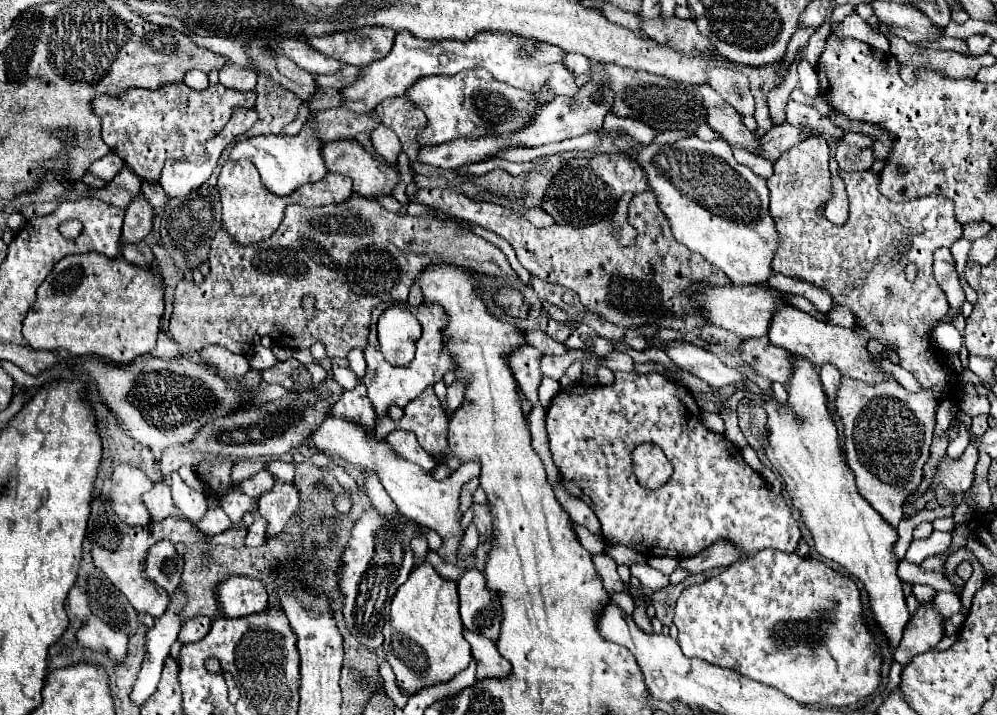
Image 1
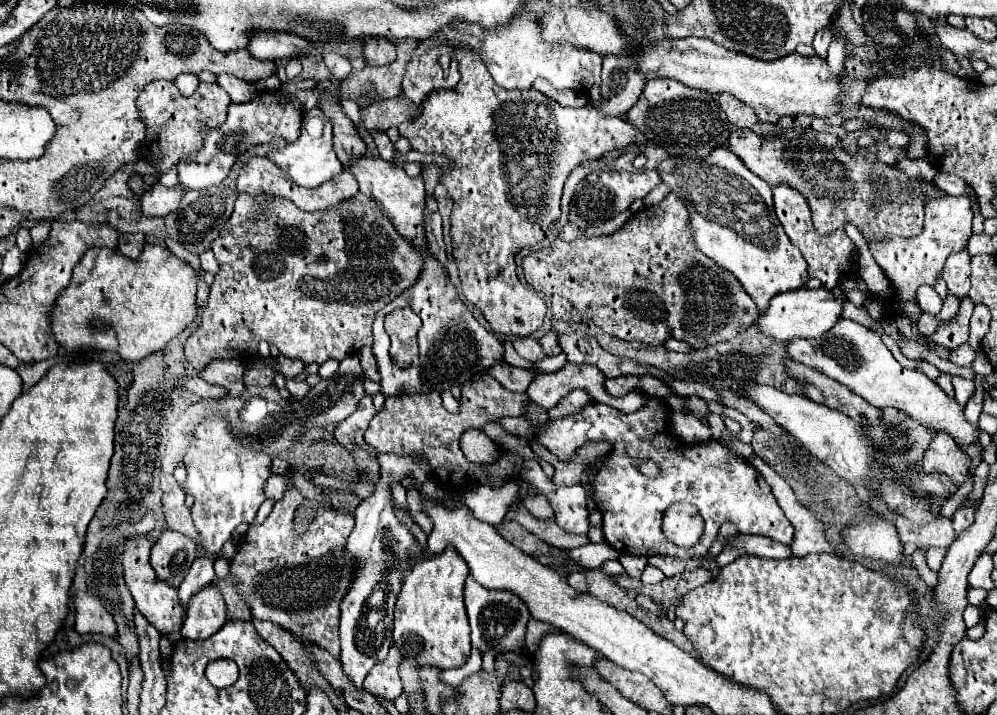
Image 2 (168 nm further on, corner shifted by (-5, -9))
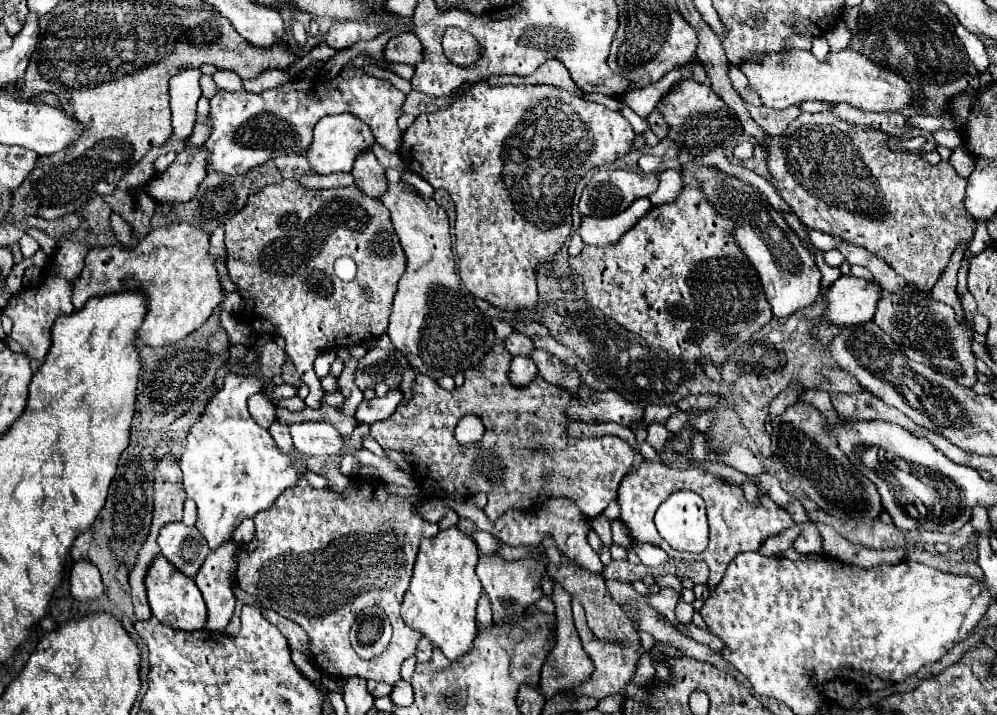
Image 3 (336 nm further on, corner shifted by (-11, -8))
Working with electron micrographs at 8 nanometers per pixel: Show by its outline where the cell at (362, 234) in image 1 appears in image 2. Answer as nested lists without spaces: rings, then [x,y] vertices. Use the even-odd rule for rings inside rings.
[[[357,192],[355,196],[339,202],[337,206],[331,206],[331,208],[325,208],[325,210],[319,210],[319,212],[299,210],[293,202],[283,200],[283,198],[273,198],[273,200],[267,202],[265,208],[261,208],[261,206],[257,206],[257,202],[249,194],[241,194],[241,196],[237,196],[235,210],[233,210],[231,218],[223,224],[223,228],[219,230],[219,236],[213,240],[211,248],[215,252],[215,258],[217,258],[221,270],[215,274],[215,282],[211,286],[209,302],[203,308],[203,320],[201,320],[199,328],[185,342],[185,356],[187,356],[189,364],[195,370],[203,370],[211,360],[239,358],[239,360],[251,362],[255,358],[255,346],[261,340],[267,340],[269,344],[275,344],[283,356],[299,358],[305,364],[309,364],[309,362],[325,362],[327,358],[343,360],[347,354],[357,352],[363,346],[371,346],[373,344],[371,326],[373,326],[373,320],[375,320],[375,312],[381,310],[383,306],[387,306],[397,294],[401,294],[401,290],[413,286],[413,282],[419,278],[419,274],[423,270],[421,254],[417,250],[413,250],[413,246],[409,246],[409,242],[405,242],[405,238],[401,238],[401,234],[395,232],[393,224],[381,214],[377,204],[371,198],[367,198],[365,194],[361,194],[361,192]]]

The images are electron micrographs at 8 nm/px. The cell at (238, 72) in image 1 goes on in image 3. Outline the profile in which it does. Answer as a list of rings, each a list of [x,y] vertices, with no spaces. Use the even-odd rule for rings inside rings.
[[[217,71],[217,73],[213,75],[213,79],[215,79],[217,87],[219,87],[219,89],[225,89],[225,91],[243,91],[243,89],[245,89],[245,87],[243,87],[243,81],[241,81],[239,75],[233,73],[233,71]]]

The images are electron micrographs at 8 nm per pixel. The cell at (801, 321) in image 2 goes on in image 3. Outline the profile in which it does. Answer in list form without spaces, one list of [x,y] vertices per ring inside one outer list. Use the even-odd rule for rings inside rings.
[[[839,277],[827,289],[827,307],[817,321],[831,325],[861,325],[873,319],[879,301],[879,285],[857,277]]]

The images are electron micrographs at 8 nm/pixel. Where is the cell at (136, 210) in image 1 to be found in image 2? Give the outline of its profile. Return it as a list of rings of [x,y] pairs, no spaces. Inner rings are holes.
[[[155,182],[143,196],[141,196],[141,206],[145,216],[165,216],[173,210],[177,210],[181,198],[183,198],[183,188],[177,184],[175,188],[165,188],[161,182]]]

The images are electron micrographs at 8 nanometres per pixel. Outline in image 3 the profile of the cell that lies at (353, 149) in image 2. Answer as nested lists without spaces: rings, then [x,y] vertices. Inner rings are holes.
[[[369,149],[357,155],[351,173],[355,177],[355,185],[369,197],[379,197],[387,187],[385,169],[379,165],[377,157]]]

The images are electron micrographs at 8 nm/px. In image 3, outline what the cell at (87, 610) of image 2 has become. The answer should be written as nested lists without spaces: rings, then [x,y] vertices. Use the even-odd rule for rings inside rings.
[[[89,561],[73,563],[69,583],[71,583],[71,593],[77,601],[93,601],[93,599],[103,597],[103,593],[105,593],[101,575],[99,575],[97,567]]]

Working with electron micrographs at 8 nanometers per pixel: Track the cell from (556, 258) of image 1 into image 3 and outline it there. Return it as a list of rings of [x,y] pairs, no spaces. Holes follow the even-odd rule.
[[[685,185],[675,201],[653,207],[615,245],[585,245],[577,257],[569,257],[567,261],[571,273],[585,285],[587,305],[603,311],[627,331],[639,333],[649,345],[673,357],[685,361],[711,357],[711,361],[719,365],[773,317],[757,271],[731,241],[731,229],[731,219],[719,215],[699,189]]]

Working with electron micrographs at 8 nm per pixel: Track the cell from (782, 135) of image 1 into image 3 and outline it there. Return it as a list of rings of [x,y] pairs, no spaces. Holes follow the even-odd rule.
[[[837,105],[831,109],[837,117],[843,117],[843,121],[851,121],[851,125],[863,125],[863,127],[871,127],[871,129],[879,129],[883,133],[889,135],[901,135],[903,131],[907,131],[905,127],[905,117],[899,113],[863,113],[857,111],[849,105]]]

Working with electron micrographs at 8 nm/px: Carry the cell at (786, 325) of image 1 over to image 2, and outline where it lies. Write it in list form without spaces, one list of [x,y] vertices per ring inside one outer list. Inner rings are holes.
[[[841,318],[831,330],[827,330],[819,338],[809,340],[793,340],[787,344],[787,352],[795,362],[801,362],[837,382],[853,390],[855,394],[861,394],[869,404],[877,408],[895,408],[901,410],[905,416],[917,420],[931,432],[945,432],[949,434],[957,444],[963,448],[969,444],[975,444],[979,440],[979,426],[971,424],[965,414],[963,406],[957,404],[955,398],[949,398],[941,386],[933,380],[929,380],[919,370],[907,370],[903,368],[891,354],[891,350],[883,344],[881,336],[871,332],[869,328]]]

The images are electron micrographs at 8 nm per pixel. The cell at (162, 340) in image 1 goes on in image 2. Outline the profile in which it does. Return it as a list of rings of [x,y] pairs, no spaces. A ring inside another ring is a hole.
[[[221,360],[211,362],[199,376],[209,384],[223,384],[229,390],[229,396],[241,396],[245,392],[243,374],[247,372],[247,364],[243,360]]]

